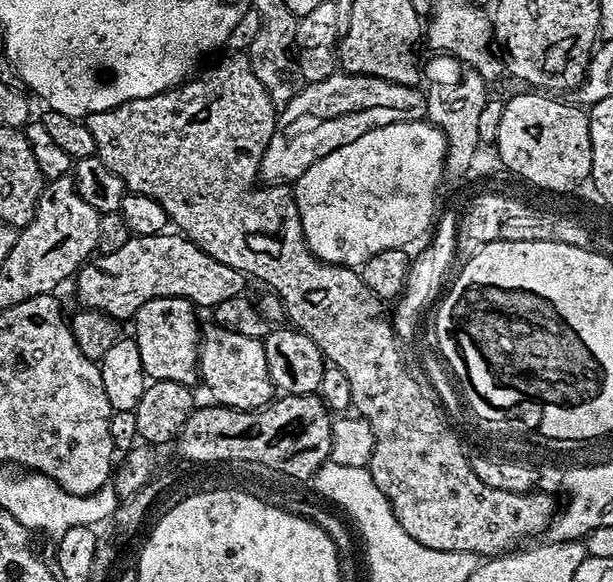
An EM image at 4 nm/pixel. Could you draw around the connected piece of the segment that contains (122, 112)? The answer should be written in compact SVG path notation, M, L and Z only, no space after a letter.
M233 52L228 56L230 58L219 59L214 66L207 67L205 71L202 69L172 90L124 102L113 110L90 114L87 121L91 136L95 136L96 157L101 158L103 164L119 176L119 180L123 180L128 193L151 196L151 200L163 204L163 212L167 212L170 223L203 252L250 279L258 278L265 288L279 295L285 305L285 318L319 344L325 359L343 368L351 383L352 409L365 418L367 424L371 424L371 432L375 432L375 450L371 452L368 464L371 480L375 480L379 492L387 496L407 536L419 540L419 544L427 548L443 552L500 556L516 551L524 538L540 535L549 525L555 513L552 496L538 492L503 491L502 488L488 487L479 480L468 463L467 454L457 449L457 442L441 425L440 415L436 412L438 399L431 396L424 385L421 387L416 376L405 367L390 311L385 311L386 303L374 296L367 284L363 284L360 273L351 266L320 262L313 254L305 264L267 264L267 258L251 254L251 248L235 248L233 252L231 244L225 242L227 236L223 234L223 228L229 228L229 224L255 224L255 208L275 208L275 202L293 199L288 185L258 185L263 152L275 132L279 110L271 104L271 96L267 96L255 72L251 72L248 53Z

